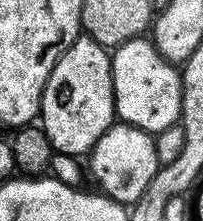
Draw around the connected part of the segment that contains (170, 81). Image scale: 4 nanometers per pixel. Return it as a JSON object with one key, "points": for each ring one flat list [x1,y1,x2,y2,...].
{"points":[[149,37,134,38,113,51,114,108,125,125,139,126,151,136,175,125,182,116,182,76,179,67,154,47]]}

